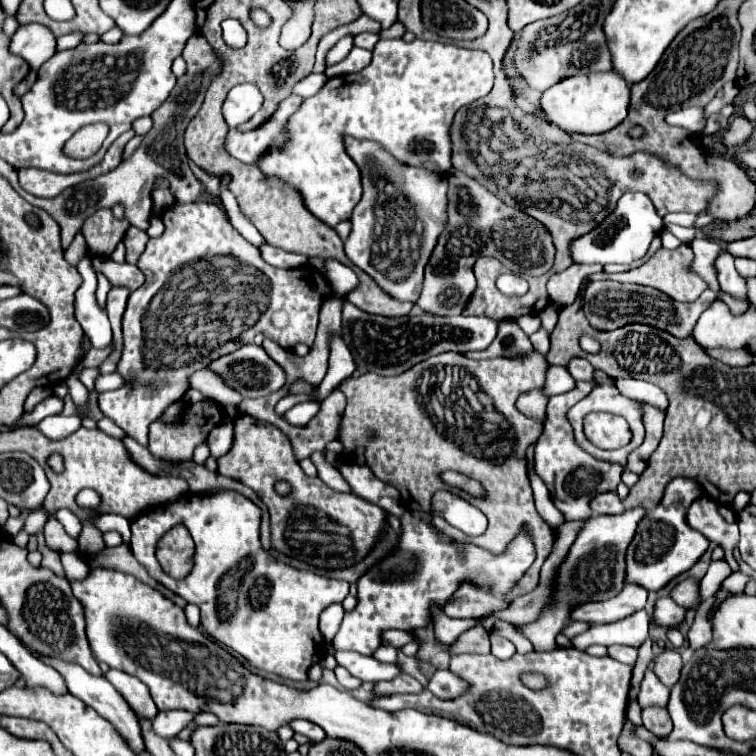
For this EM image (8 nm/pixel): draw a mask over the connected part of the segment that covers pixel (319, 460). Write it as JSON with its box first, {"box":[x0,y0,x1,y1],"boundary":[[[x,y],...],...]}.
{"box":[310,452,348,492],"boundary":[[[316,452],[310,458],[318,468],[318,476],[328,484],[328,488],[332,488],[336,492],[348,492],[348,482],[344,482],[344,476],[338,472],[338,468],[324,462],[324,452]]]}

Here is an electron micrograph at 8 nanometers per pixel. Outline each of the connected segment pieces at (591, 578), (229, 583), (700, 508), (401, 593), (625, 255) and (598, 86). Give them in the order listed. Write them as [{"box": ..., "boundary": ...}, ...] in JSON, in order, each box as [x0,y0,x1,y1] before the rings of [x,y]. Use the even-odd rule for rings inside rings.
[{"box":[520,508,646,652],"boundary":[[[630,508],[618,516],[590,518],[584,524],[576,542],[570,548],[566,562],[560,566],[560,574],[556,578],[556,596],[552,598],[548,610],[544,610],[536,622],[520,626],[520,630],[526,634],[526,638],[534,644],[534,650],[548,652],[548,650],[556,648],[556,634],[570,620],[570,610],[574,606],[584,604],[584,602],[608,600],[608,598],[614,598],[622,590],[624,554],[636,534],[636,526],[638,526],[640,518],[644,518],[644,514],[646,514],[644,508]]]},{"box":[132,492,348,680],"boundary":[[[220,492],[214,496],[200,496],[200,494],[186,494],[180,500],[168,504],[168,506],[156,506],[148,512],[140,514],[132,522],[132,552],[140,564],[146,566],[148,574],[162,586],[170,588],[172,592],[180,594],[186,602],[196,604],[202,612],[202,628],[228,648],[236,650],[240,656],[244,656],[252,666],[262,668],[266,672],[290,678],[290,680],[306,680],[308,668],[322,660],[322,654],[326,654],[324,638],[312,636],[312,632],[318,630],[318,616],[324,608],[328,608],[334,602],[342,602],[348,596],[348,582],[334,580],[326,576],[318,576],[311,570],[293,568],[276,560],[268,554],[268,550],[260,544],[260,520],[262,510],[244,498],[238,492]],[[186,526],[188,532],[194,538],[196,554],[194,554],[194,568],[188,578],[174,580],[166,572],[162,572],[158,560],[156,560],[156,544],[158,539],[172,527]]]},{"box":[688,496,739,572],"boundary":[[[700,496],[692,502],[688,510],[688,522],[694,530],[698,530],[710,542],[722,544],[725,560],[732,569],[732,572],[739,570],[739,564],[733,557],[733,550],[738,546],[738,526],[736,522],[726,522],[718,512],[718,502],[710,496]]]},{"box":[332,510,534,656],"boundary":[[[406,510],[400,522],[402,534],[394,550],[358,578],[358,604],[344,614],[342,626],[332,640],[336,650],[354,650],[372,656],[382,644],[382,632],[426,628],[432,622],[430,608],[442,608],[464,582],[494,596],[506,596],[528,570],[528,564],[534,562],[534,546],[526,532],[518,534],[506,552],[492,554],[474,544],[454,542],[438,532],[432,526],[432,512]]]},{"box":[572,192,662,264],"boundary":[[[628,192],[618,200],[616,210],[590,234],[572,242],[572,256],[578,264],[630,264],[648,252],[654,236],[662,232],[662,218],[656,214],[652,200],[640,192]]]},{"box":[540,70,630,134],"boundary":[[[614,70],[604,74],[576,74],[576,78],[564,78],[564,82],[548,88],[540,102],[552,124],[560,126],[566,132],[580,134],[602,134],[616,128],[626,118],[628,104],[630,86]]]}]

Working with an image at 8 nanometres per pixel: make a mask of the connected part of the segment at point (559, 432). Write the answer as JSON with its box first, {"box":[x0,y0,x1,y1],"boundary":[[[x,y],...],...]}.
{"box":[534,382,622,522],"boundary":[[[578,382],[574,390],[558,394],[558,396],[550,396],[548,412],[546,412],[546,420],[544,420],[544,430],[534,446],[536,472],[546,482],[550,496],[552,496],[552,502],[564,514],[566,522],[590,518],[592,510],[590,510],[588,502],[600,492],[616,490],[616,486],[620,484],[620,474],[622,474],[622,466],[602,462],[602,460],[590,456],[588,452],[584,452],[576,444],[576,440],[570,434],[570,422],[568,422],[566,414],[576,402],[586,398],[586,394],[592,388],[594,388],[594,382]]]}

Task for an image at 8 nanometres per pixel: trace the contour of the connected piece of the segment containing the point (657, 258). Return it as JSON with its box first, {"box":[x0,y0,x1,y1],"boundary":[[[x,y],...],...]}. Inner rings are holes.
{"box":[614,244,708,302],"boundary":[[[688,244],[680,246],[678,250],[666,250],[666,248],[660,248],[646,264],[638,266],[638,268],[632,268],[628,272],[622,272],[620,278],[616,276],[614,280],[620,280],[620,282],[628,282],[628,284],[642,284],[642,286],[650,286],[650,288],[656,288],[664,294],[668,294],[672,300],[676,302],[694,302],[706,288],[708,284],[690,270],[690,264],[692,264],[692,248]]]}

